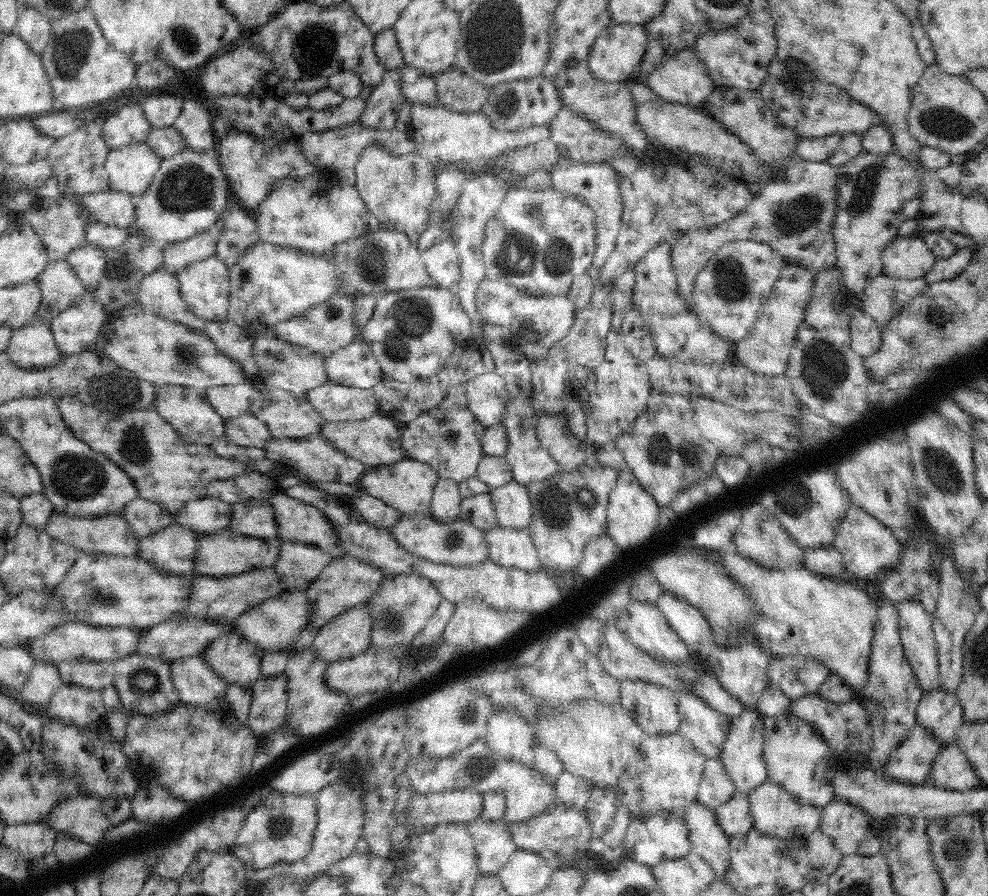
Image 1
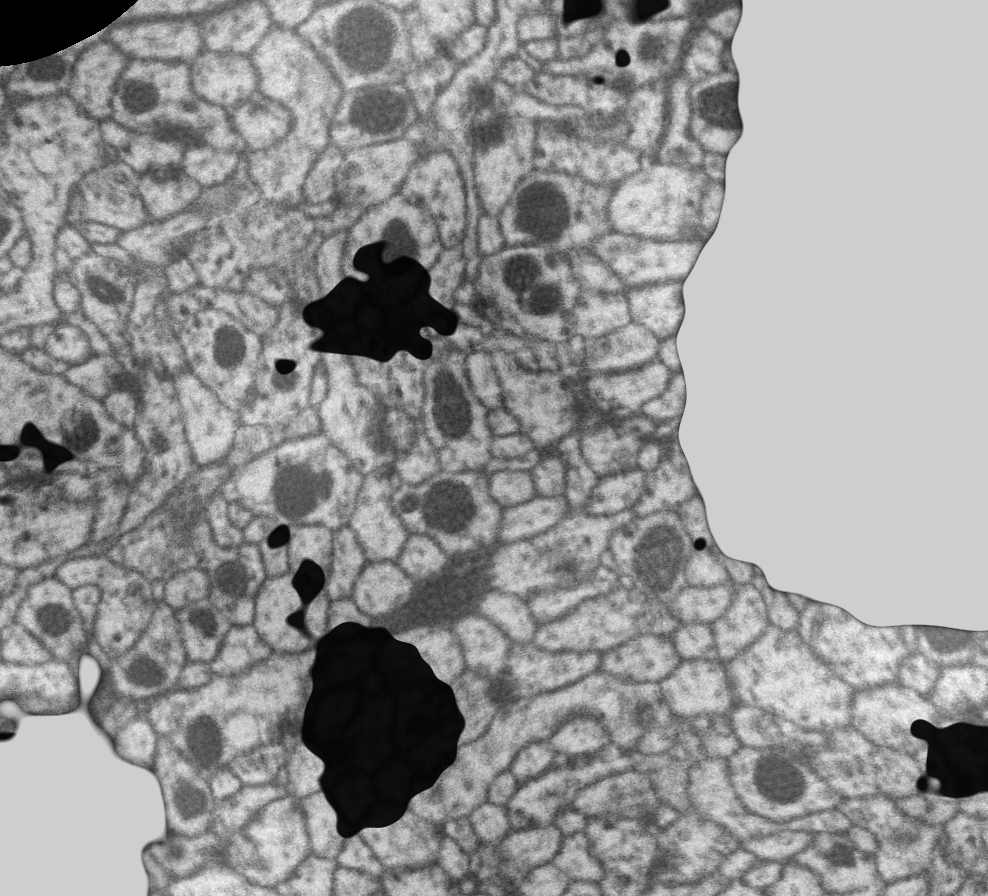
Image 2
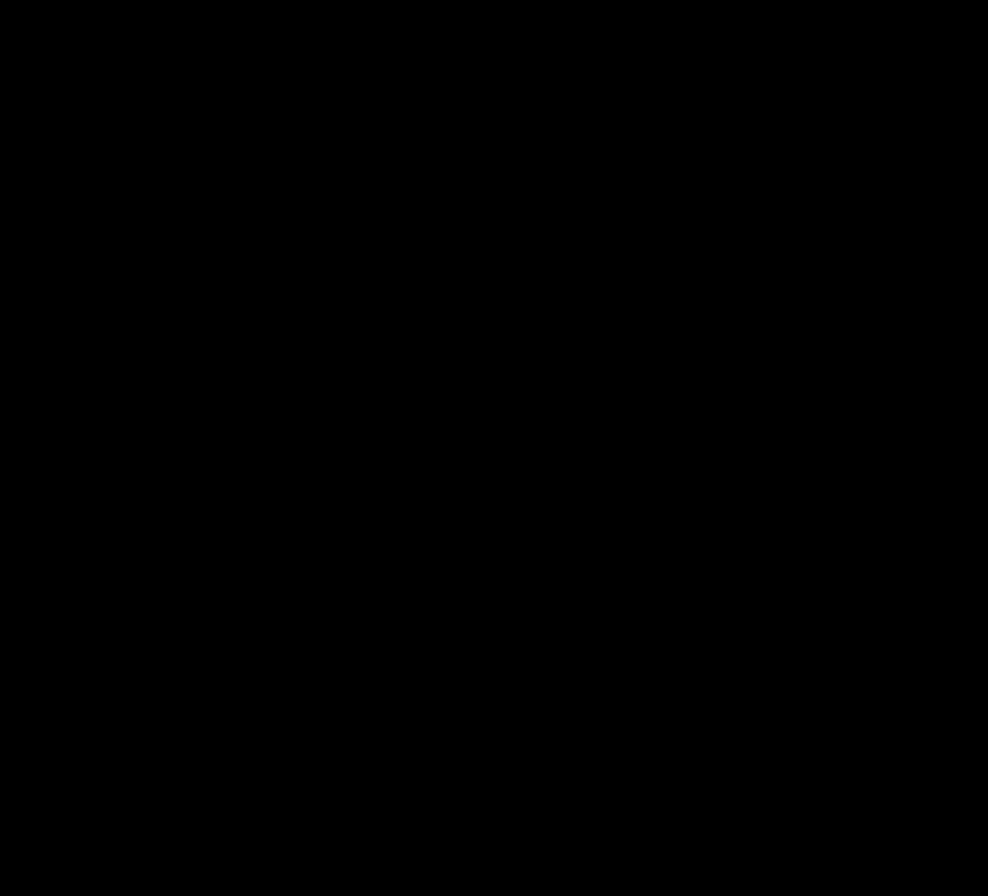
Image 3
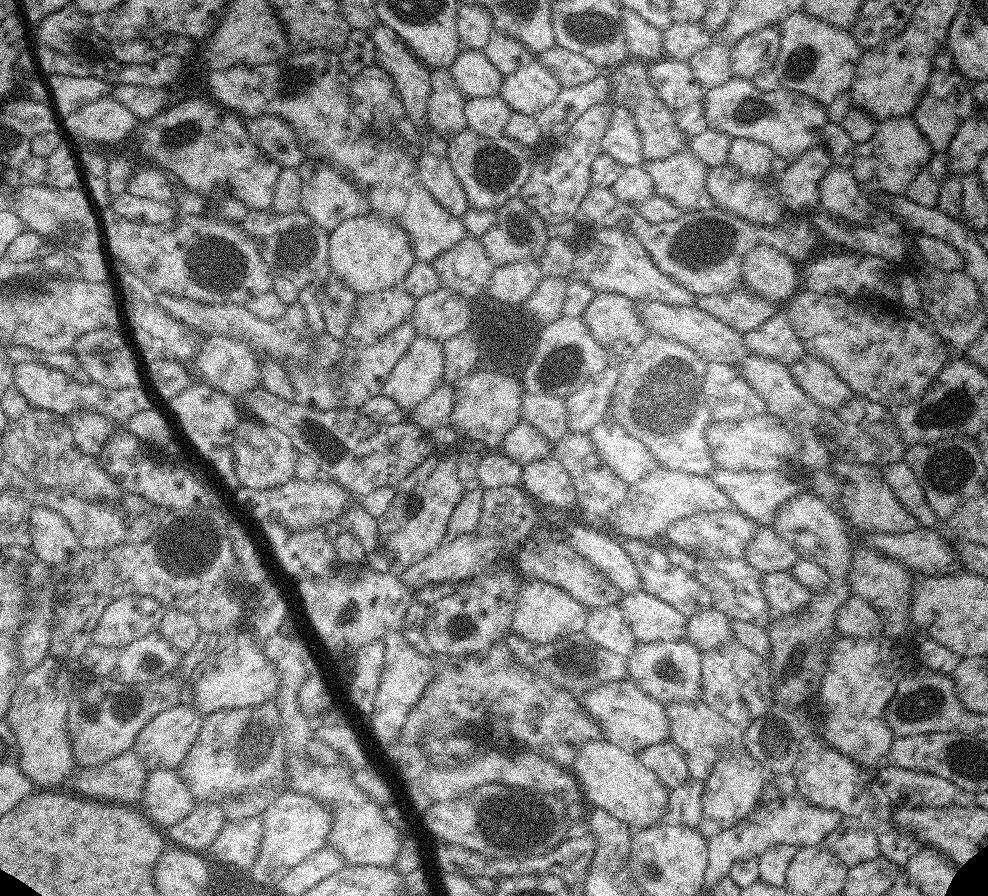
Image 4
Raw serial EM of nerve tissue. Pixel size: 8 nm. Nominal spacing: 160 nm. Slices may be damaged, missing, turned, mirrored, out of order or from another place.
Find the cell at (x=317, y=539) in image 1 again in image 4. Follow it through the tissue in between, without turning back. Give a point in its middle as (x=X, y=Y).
(x=712, y=535)

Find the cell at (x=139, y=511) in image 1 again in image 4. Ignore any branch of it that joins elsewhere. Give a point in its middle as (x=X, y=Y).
(x=858, y=619)

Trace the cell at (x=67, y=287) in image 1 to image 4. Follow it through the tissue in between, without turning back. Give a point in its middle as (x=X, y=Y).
(x=773, y=867)

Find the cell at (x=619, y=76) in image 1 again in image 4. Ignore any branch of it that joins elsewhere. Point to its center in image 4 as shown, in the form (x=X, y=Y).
(x=234, y=673)

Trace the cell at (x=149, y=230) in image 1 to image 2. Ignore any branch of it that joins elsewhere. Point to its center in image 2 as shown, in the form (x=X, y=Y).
(x=732, y=116)

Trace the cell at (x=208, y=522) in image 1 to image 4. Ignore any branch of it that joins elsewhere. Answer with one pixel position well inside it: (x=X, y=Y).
(x=789, y=596)

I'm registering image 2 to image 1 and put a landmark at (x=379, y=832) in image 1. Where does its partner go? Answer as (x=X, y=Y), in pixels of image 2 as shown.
(x=674, y=809)

